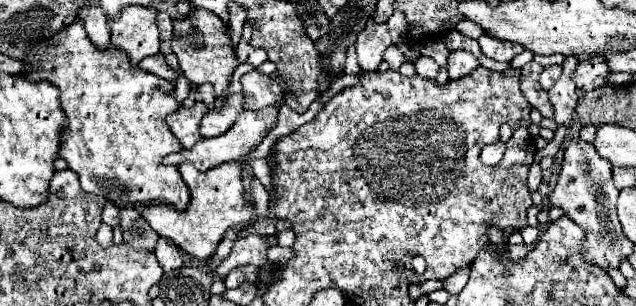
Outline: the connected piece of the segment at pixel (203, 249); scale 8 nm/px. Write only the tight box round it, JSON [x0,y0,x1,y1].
[141,163,253,261]

